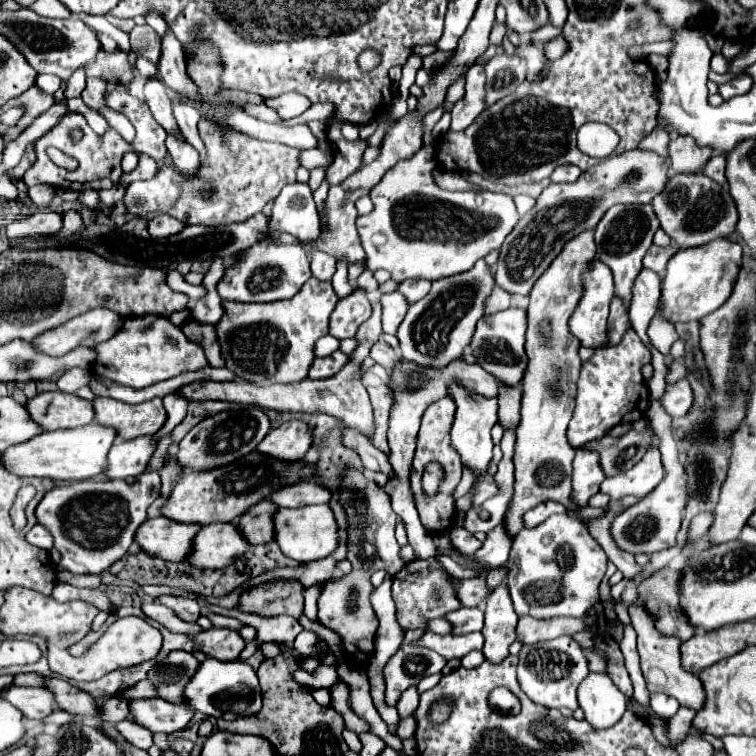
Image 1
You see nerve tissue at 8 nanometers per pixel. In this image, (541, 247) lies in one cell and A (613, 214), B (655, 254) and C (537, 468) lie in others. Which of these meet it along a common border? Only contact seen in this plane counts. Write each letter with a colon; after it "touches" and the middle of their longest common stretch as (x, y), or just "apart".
A: touches (617, 204)
B: apart
C: touches (556, 257)

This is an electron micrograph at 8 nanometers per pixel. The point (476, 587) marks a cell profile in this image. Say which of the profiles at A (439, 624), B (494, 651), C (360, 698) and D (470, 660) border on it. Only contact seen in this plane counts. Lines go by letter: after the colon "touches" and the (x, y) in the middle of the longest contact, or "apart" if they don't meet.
A: apart
B: touches (486, 598)
C: apart
D: apart

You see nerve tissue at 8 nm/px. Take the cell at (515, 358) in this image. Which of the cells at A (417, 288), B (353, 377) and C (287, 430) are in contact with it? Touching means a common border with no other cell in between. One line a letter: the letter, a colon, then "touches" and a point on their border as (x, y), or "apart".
A: apart
B: apart
C: apart

